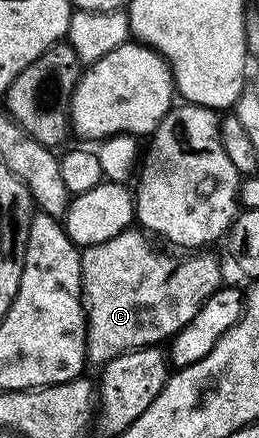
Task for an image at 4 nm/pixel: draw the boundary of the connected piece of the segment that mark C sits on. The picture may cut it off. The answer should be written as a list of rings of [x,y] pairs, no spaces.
[[[130,228],[119,232],[119,236],[111,240],[103,240],[103,244],[81,250],[81,289],[87,324],[85,357],[90,363],[104,364],[128,350],[142,350],[144,346],[168,343],[223,285],[221,266],[216,256],[209,254],[213,252],[193,252],[185,256],[182,262],[173,263],[171,259],[156,254],[149,247],[149,241],[148,233]]]

